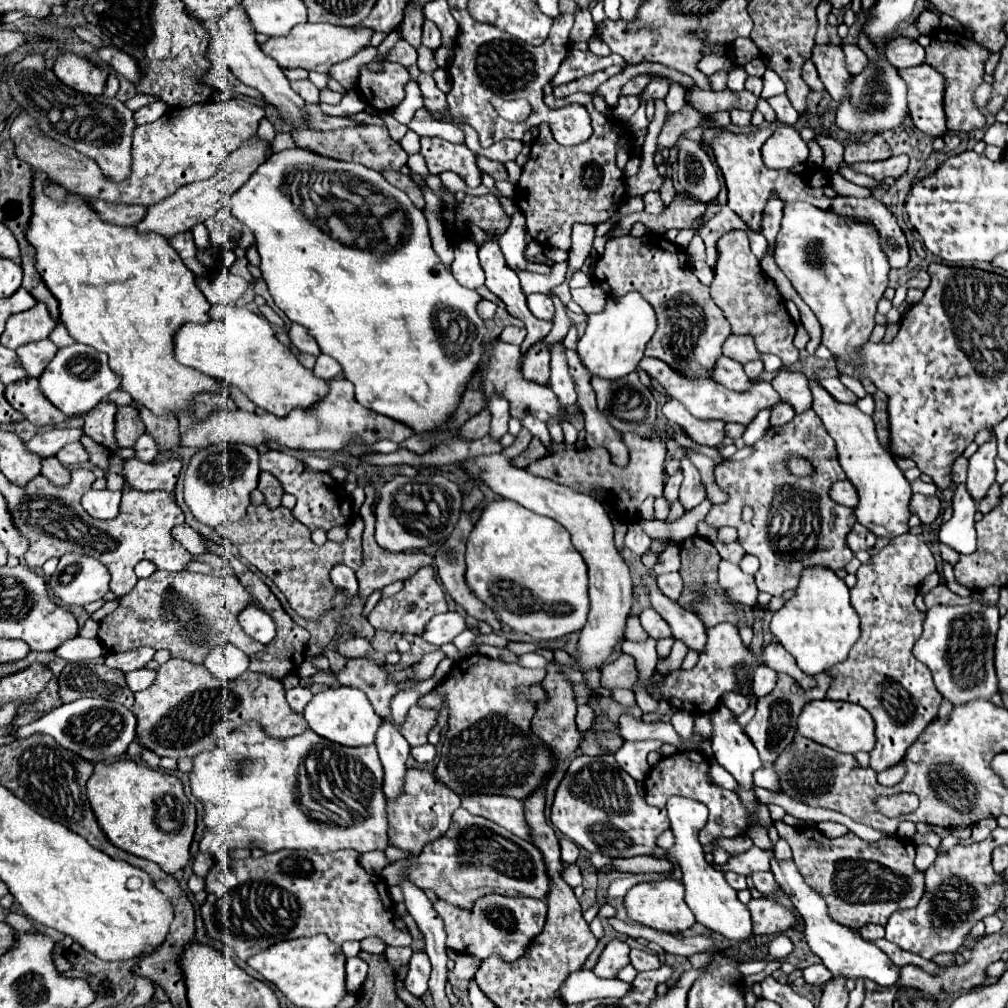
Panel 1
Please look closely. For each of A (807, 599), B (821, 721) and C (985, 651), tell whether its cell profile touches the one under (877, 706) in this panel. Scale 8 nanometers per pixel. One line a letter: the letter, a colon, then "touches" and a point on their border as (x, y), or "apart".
A: touches (859, 627)
B: touches (861, 707)
C: touches (923, 662)

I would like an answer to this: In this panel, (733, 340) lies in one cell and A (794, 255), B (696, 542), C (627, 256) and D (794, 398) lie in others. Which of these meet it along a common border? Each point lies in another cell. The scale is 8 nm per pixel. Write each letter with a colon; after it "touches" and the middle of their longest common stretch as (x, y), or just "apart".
A: apart
B: apart
C: touches (722, 343)
D: apart

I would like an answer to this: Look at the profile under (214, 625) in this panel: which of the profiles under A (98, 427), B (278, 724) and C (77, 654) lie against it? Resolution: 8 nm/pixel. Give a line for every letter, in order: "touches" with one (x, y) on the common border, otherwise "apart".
A: apart
B: touches (187, 659)
C: touches (102, 644)

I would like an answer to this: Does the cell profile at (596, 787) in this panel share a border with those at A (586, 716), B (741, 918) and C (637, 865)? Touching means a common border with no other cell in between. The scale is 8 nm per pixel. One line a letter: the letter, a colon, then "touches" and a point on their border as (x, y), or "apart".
A: apart
B: touches (667, 818)
C: touches (631, 856)

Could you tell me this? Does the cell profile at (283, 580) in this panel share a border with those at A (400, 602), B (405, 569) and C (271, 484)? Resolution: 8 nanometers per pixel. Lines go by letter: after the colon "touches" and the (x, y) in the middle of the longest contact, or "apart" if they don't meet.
A: apart
B: touches (361, 539)
C: touches (271, 506)

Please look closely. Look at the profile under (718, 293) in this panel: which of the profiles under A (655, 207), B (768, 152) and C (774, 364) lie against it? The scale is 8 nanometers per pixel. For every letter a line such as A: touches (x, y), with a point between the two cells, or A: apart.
A: apart
B: apart
C: touches (773, 355)

